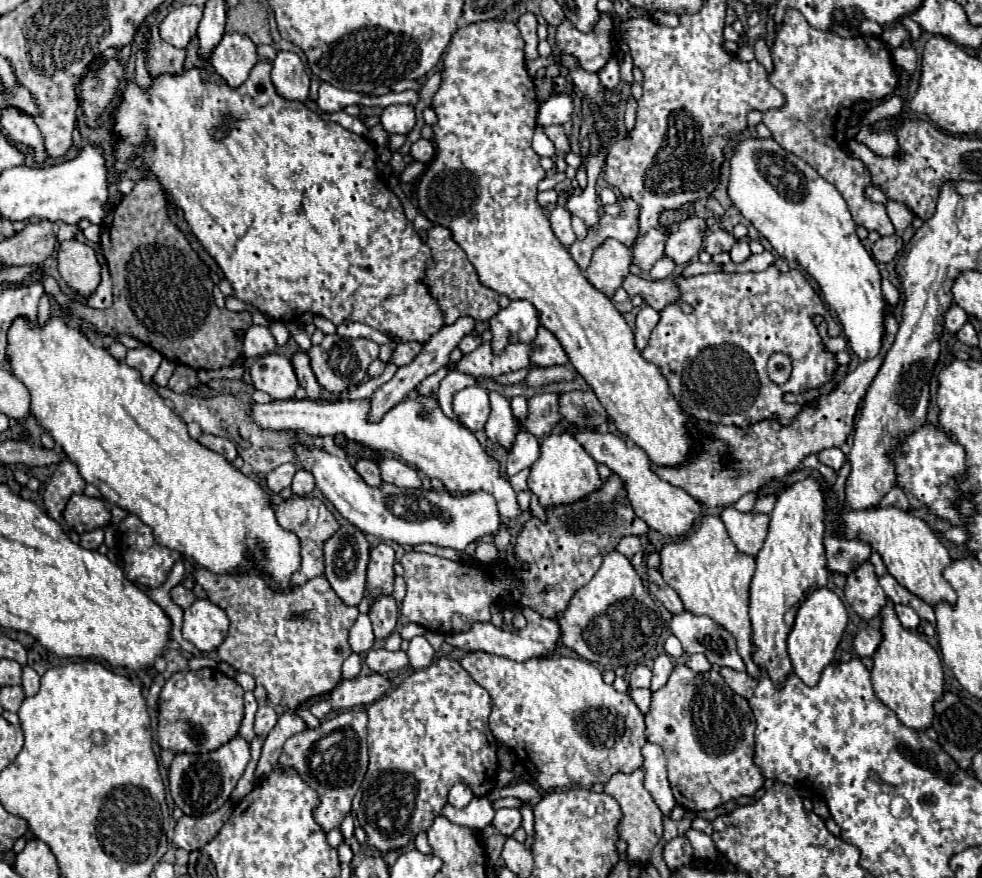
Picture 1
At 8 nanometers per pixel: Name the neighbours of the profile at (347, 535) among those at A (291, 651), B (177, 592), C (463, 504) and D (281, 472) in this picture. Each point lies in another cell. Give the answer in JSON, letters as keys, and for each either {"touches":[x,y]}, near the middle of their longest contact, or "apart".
{"A":{"touches":[337,594]},"B":"apart","C":{"touches":[358,528]},"D":"apart"}

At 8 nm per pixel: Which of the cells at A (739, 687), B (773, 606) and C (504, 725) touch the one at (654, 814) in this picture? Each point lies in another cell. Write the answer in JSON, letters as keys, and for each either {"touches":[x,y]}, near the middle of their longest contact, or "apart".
{"A":"apart","B":"apart","C":{"touches":[622,771]}}

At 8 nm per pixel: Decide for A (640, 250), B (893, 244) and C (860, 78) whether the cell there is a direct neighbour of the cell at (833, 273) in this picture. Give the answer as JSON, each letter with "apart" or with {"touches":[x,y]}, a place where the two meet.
{"A":"apart","B":{"touches":[875,260]},"C":{"touches":[819,175]}}

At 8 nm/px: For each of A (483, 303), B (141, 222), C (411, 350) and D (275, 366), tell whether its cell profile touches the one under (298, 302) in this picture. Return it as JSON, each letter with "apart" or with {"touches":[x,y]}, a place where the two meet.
{"A":{"touches":[428,285]},"B":{"touches":[161,186]},"C":{"touches":[412,340]},"D":"apart"}

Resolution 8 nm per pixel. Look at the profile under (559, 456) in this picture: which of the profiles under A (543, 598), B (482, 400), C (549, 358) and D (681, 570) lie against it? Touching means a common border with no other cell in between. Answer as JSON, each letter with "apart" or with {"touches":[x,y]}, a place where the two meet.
{"A":{"touches":[575,500]},"B":"apart","C":"apart","D":"apart"}

